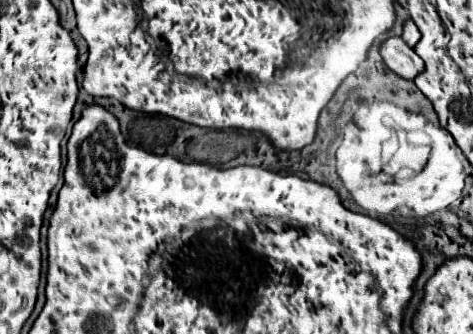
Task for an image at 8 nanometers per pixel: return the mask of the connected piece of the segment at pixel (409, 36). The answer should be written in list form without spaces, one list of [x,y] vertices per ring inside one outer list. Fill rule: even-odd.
[[[409,19],[409,21],[405,21],[401,39],[403,39],[403,41],[409,45],[409,47],[415,47],[415,45],[417,45],[417,41],[421,39],[421,33],[419,33],[419,29],[415,27],[415,23],[413,23],[411,19]]]

